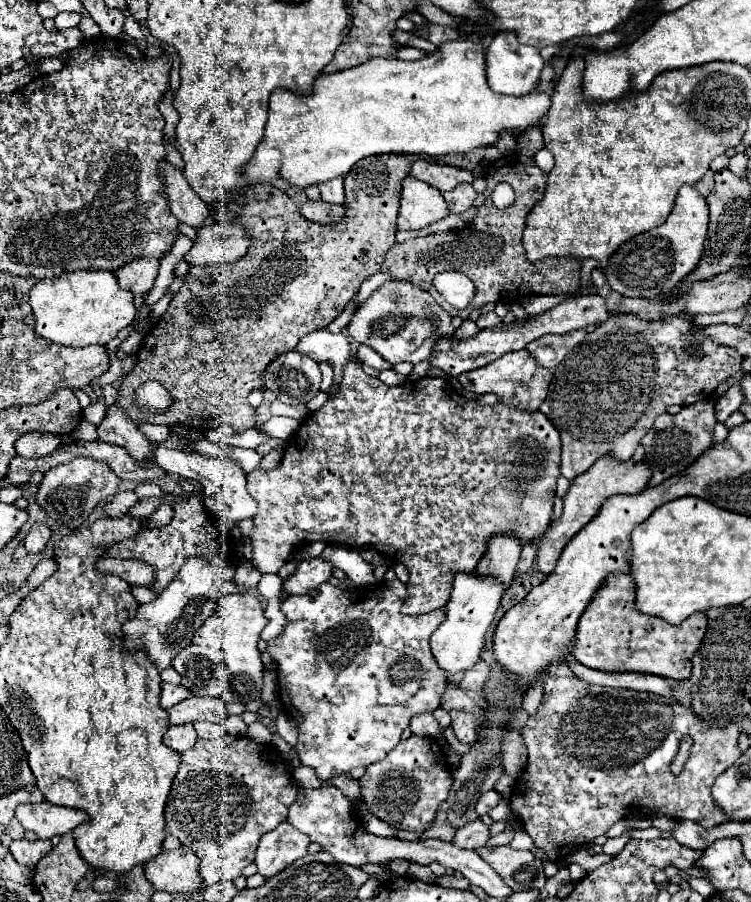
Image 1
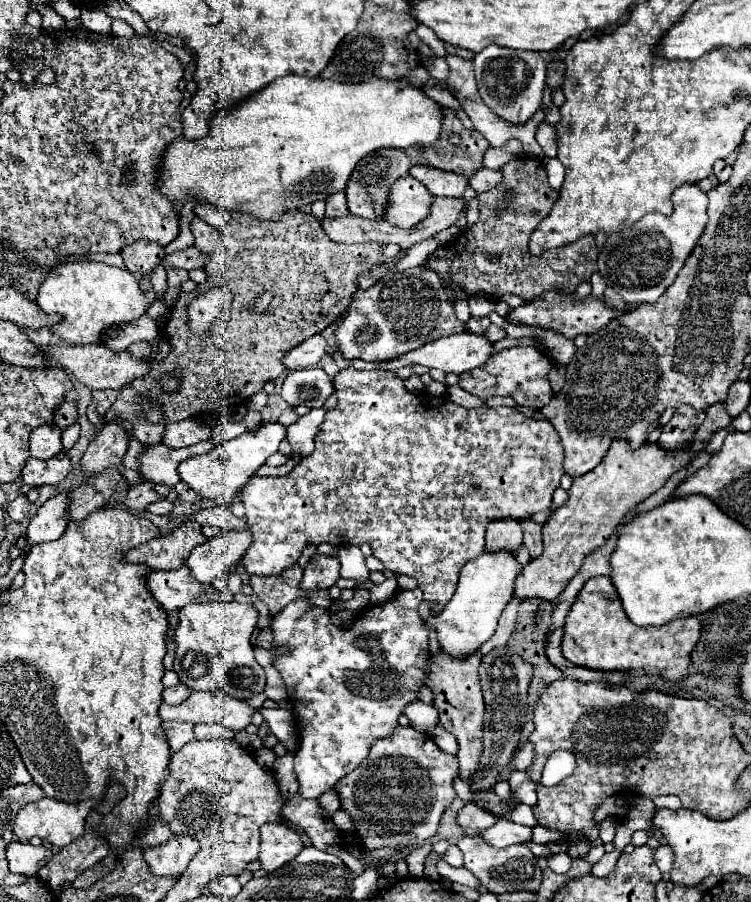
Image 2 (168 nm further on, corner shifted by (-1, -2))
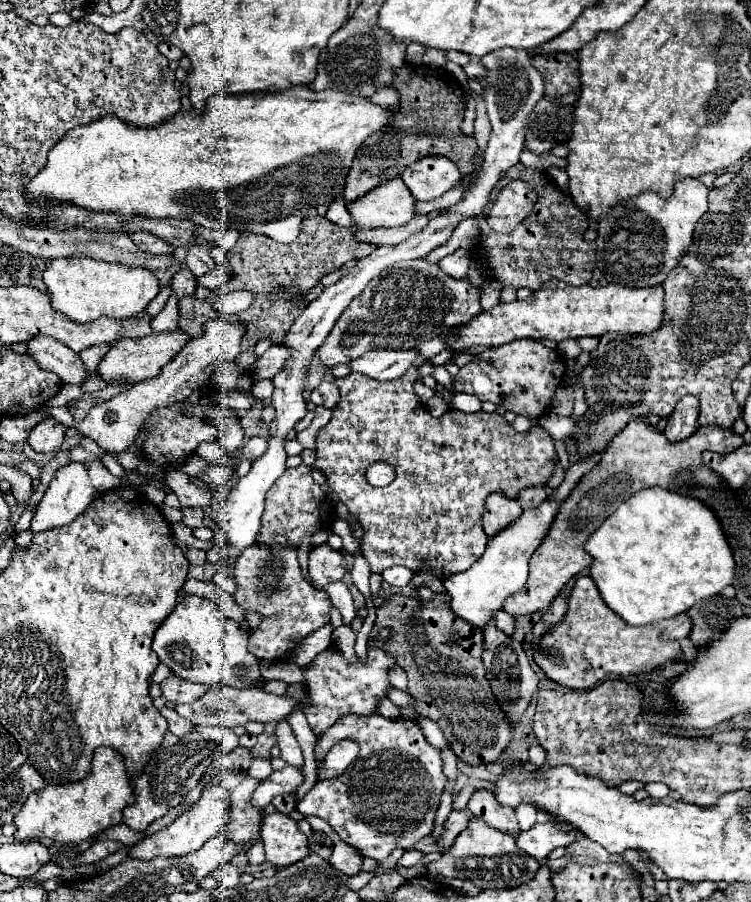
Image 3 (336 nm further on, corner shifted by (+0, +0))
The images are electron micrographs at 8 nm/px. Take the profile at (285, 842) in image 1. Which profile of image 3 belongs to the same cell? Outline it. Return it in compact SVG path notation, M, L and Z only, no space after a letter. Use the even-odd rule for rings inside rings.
M274 812L262 820L262 842L266 860L274 866L290 866L308 856L308 838L300 832L296 820Z

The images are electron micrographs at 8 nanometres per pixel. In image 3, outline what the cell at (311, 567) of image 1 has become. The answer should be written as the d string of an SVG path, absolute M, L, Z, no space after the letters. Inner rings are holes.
M314 544L308 556L308 572L314 584L324 586L336 580L342 580L348 566L344 554L332 550L328 544Z

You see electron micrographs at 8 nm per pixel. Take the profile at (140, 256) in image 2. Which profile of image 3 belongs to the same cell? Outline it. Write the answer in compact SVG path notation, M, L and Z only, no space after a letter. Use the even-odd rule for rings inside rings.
M138 230L138 232L130 234L130 238L134 240L134 244L138 244L138 248L142 248L144 252L150 252L150 254L172 254L176 250L172 244L168 244L166 240L154 236L152 232L146 232L146 230Z

